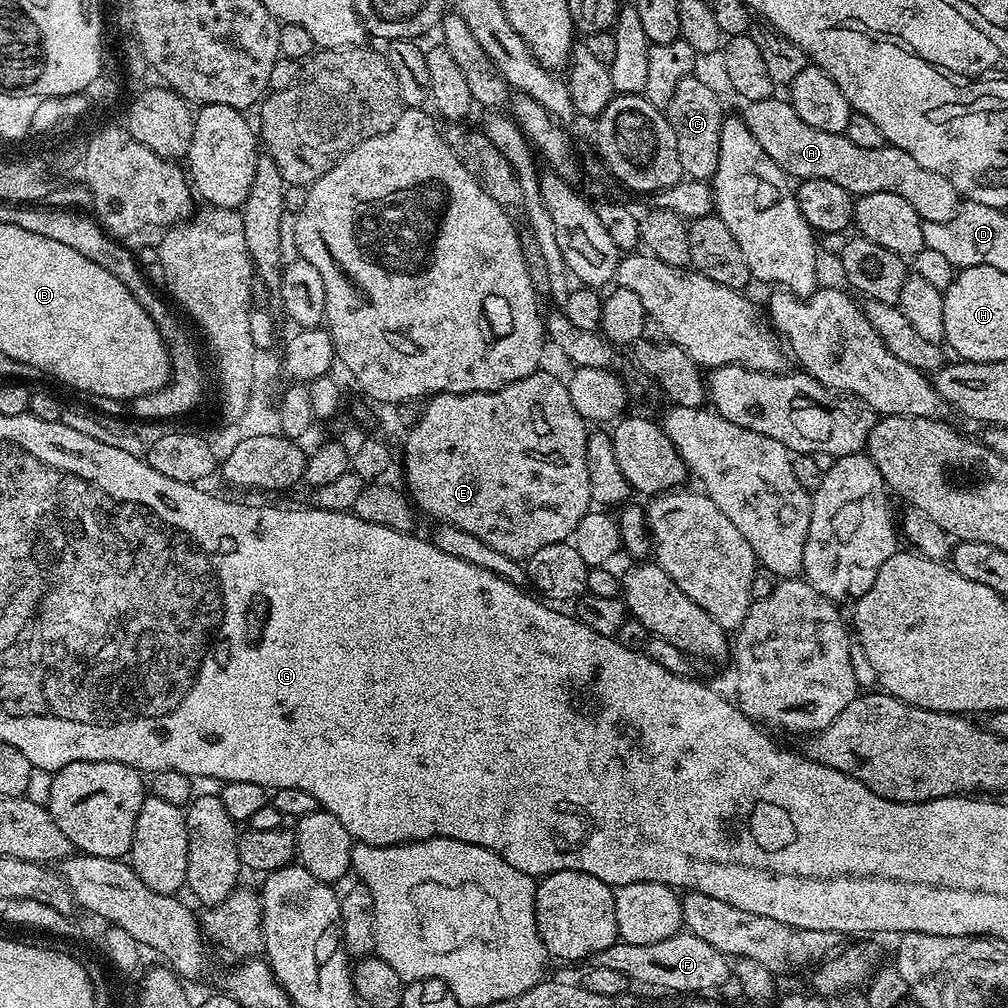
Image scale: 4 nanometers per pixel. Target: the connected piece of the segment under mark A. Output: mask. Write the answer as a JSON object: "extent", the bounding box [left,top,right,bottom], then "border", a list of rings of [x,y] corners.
{"extent":[742,99,961,224],"border":[[[787,99],[749,100],[743,107],[742,119],[746,122],[750,134],[754,134],[754,138],[758,138],[758,146],[762,146],[762,150],[766,150],[766,154],[770,154],[770,158],[774,158],[774,162],[778,162],[781,170],[797,181],[834,182],[856,198],[866,194],[893,192],[906,198],[906,202],[910,202],[910,206],[914,206],[920,219],[925,222],[942,222],[943,224],[950,222],[961,206],[960,191],[952,185],[950,178],[942,178],[942,174],[934,174],[934,170],[926,170],[926,166],[918,166],[918,162],[914,162],[914,158],[910,154],[906,154],[906,150],[891,146],[878,150],[866,150],[863,146],[854,146],[854,142],[850,142],[850,138],[846,138],[841,133],[814,130],[814,126],[806,126],[806,122],[802,122],[802,118],[798,118],[798,114]]]}

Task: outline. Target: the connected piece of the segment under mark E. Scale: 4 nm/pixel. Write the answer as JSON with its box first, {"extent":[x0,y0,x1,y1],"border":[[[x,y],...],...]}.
{"extent":[404,370,593,562],"border":[[[547,370],[530,374],[502,390],[493,392],[443,392],[431,397],[423,405],[418,422],[413,428],[407,429],[408,437],[404,440],[404,480],[408,483],[407,495],[419,511],[421,508],[426,515],[433,516],[433,521],[453,524],[455,528],[466,530],[466,534],[474,534],[474,538],[486,542],[486,546],[498,550],[498,554],[506,554],[521,562],[527,561],[528,557],[534,554],[534,550],[542,550],[542,546],[565,543],[573,535],[583,516],[593,507],[590,474],[586,470],[586,442],[589,431],[589,425],[578,414],[578,410],[574,410],[574,402],[570,402],[567,383],[563,379],[551,376]]]}

